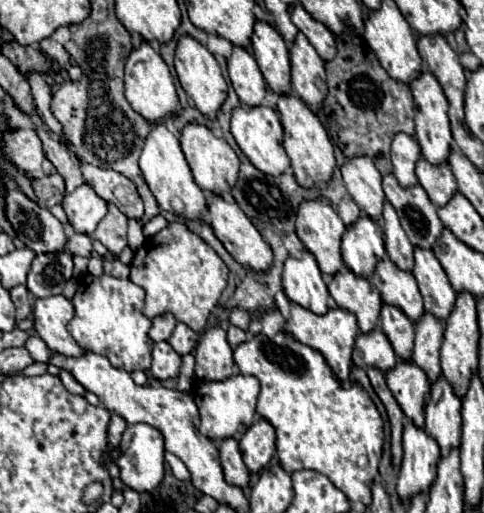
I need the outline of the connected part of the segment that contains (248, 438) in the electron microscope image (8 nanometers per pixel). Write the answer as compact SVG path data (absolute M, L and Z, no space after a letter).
M256 419L240 439L240 451L246 467L252 473L262 471L274 455L276 429L266 419Z

